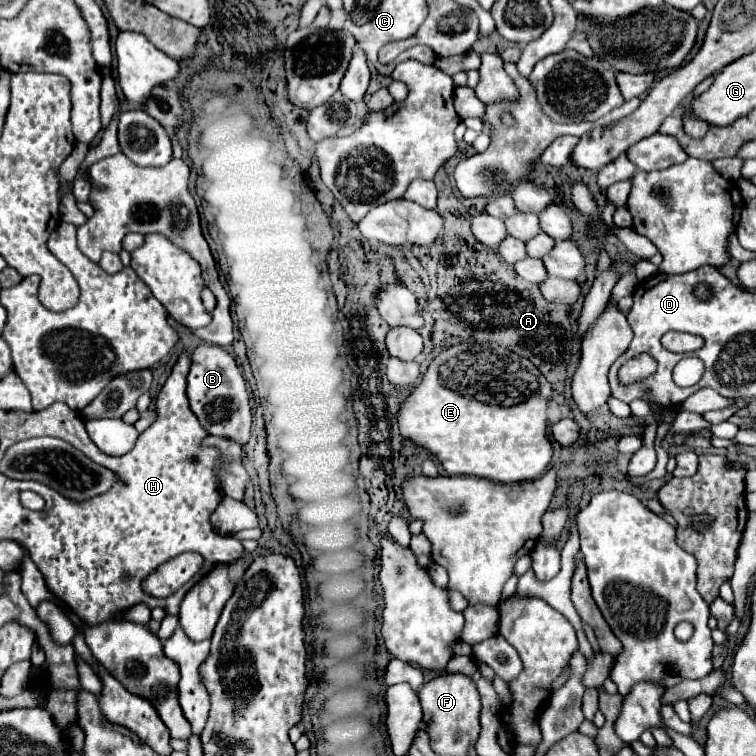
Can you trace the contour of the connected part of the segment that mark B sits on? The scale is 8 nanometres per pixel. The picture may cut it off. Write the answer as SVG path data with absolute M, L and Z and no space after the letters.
M201 344L191 354L191 370L187 376L187 398L193 414L199 418L201 426L211 436L221 436L231 442L239 442L241 448L249 442L253 422L249 394L245 378L229 352L213 344Z

